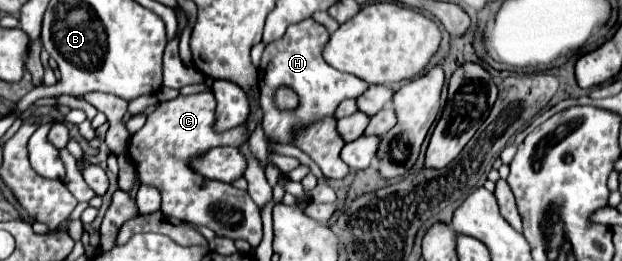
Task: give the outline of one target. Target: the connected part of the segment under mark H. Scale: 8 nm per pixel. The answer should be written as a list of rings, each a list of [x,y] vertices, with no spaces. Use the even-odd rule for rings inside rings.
[[[304,19],[298,25],[290,25],[282,39],[266,45],[260,69],[258,69],[258,85],[260,85],[260,103],[262,103],[262,127],[268,139],[276,139],[282,145],[290,145],[290,129],[306,129],[314,121],[322,117],[334,117],[340,101],[348,97],[360,97],[368,85],[350,75],[334,69],[322,57],[322,49],[328,41],[328,31],[324,25],[314,19]],[[278,85],[292,87],[300,97],[300,107],[296,111],[280,111],[274,107],[274,91]]]

